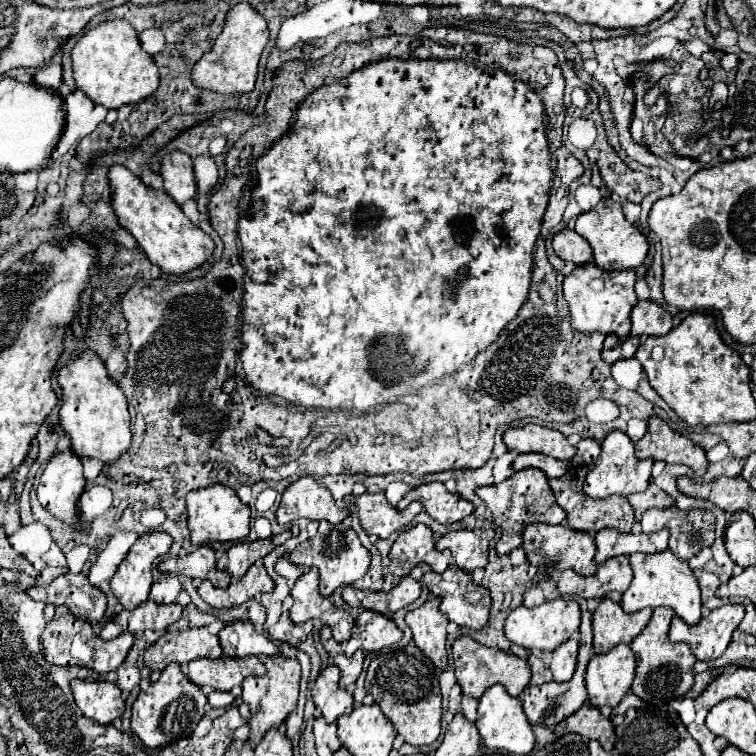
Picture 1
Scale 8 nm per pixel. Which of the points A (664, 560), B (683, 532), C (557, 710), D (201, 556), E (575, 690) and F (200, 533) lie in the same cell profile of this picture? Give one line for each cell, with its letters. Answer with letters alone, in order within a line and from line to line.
A
B
C E
D
F

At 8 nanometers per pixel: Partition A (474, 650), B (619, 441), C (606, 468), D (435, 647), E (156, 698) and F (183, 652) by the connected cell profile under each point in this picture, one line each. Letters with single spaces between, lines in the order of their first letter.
A
B C
D
E
F

